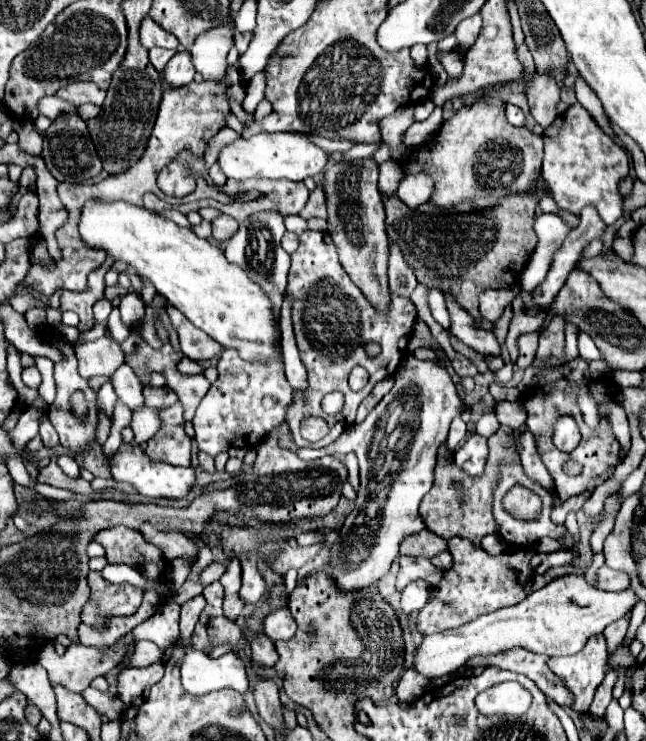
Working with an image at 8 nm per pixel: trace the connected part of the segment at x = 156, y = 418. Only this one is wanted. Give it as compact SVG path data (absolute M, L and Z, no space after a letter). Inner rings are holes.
M140 407L136 411L132 411L132 429L136 433L136 439L132 445L140 445L142 441L150 439L158 429L160 429L162 421L158 411L150 409L150 407Z

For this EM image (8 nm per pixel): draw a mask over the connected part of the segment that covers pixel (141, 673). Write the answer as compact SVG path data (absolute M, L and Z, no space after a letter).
M155 663L145 668L125 668L117 676L117 697L127 706L138 706L148 698L150 687L163 677L165 668Z

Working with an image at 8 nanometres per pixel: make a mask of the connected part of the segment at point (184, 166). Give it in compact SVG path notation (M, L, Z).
M182 152L158 175L158 187L172 197L186 197L196 189L196 177L206 175L204 161Z

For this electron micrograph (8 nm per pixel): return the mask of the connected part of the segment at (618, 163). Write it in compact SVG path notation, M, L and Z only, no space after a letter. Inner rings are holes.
M580 103L568 107L544 129L542 177L558 207L580 215L584 207L592 205L606 225L614 225L622 217L624 197L618 187L628 177L628 171L626 151L596 125L594 117Z

